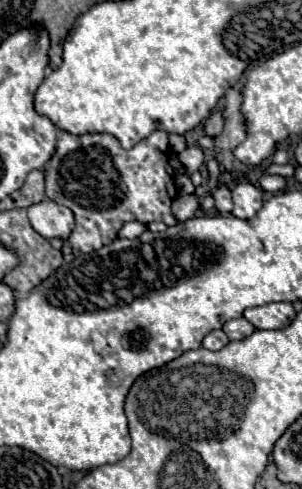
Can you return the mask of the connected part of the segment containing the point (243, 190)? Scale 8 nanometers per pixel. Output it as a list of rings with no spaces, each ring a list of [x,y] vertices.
[[[237,181],[231,187],[231,191],[233,191],[233,203],[235,203],[235,209],[233,209],[235,217],[247,219],[247,217],[253,217],[261,209],[263,191],[259,187],[255,187],[253,183]]]

